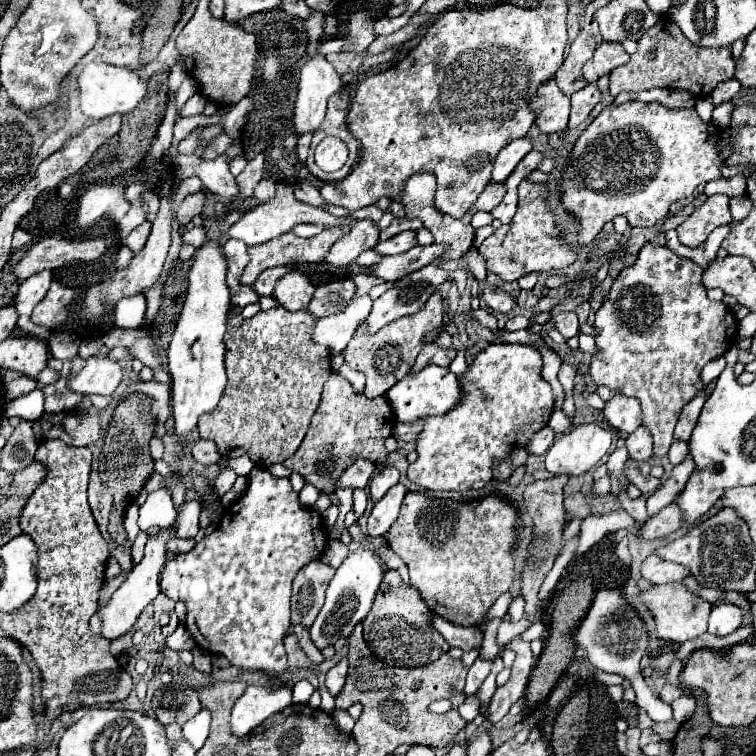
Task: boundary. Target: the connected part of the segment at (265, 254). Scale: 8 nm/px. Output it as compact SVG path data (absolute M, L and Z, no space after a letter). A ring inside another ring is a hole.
M338 227L338 229L324 229L322 233L310 237L310 239L302 239L302 237L296 237L294 233L284 233L282 237L276 237L268 243L262 243L262 245L254 245L254 247L248 247L248 253L250 253L250 261L240 277L240 285L248 285L252 287L258 273L262 273L264 269L268 267L278 267L278 265L292 265L292 263L316 263L316 261L324 261L326 253L330 251L330 247L340 239L344 237L346 233L350 231L350 227Z

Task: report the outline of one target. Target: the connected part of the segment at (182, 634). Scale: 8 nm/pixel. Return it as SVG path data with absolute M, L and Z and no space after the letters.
M178 625L178 629L166 637L166 647L172 651L182 651L182 649L192 649L196 643L190 637L190 633L186 631L184 625Z

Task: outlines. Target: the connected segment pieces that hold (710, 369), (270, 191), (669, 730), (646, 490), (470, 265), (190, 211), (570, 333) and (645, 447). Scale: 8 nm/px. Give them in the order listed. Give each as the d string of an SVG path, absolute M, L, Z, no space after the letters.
M720 357L720 359L714 359L714 361L710 361L704 369L702 369L702 381L706 381L706 383L710 383L710 381L714 381L720 373L722 373L722 369L726 367L726 361L724 361L724 357Z
M262 179L262 181L258 183L258 187L254 189L254 197L258 199L258 203L272 199L274 193L276 193L276 183L274 183L272 179Z
M672 721L672 723L662 723L662 725L660 725L660 723L654 723L652 729L654 729L664 741L672 741L674 735L676 735L676 731L678 731L678 723L674 723L674 721Z
M626 463L626 471L628 471L630 481L632 481L640 491L642 491L644 497L652 495L652 493L662 485L660 479L654 479L654 477L642 477L640 471L634 467L634 463Z
M472 247L464 257L462 257L462 261L464 261L464 265L466 265L466 269L476 277L476 279L486 279L486 261L484 261L484 257L478 253L478 249L476 247Z
M192 193L192 195L188 195L188 197L182 201L182 205L180 205L178 213L176 213L178 223L180 223L182 227L186 227L186 225L192 221L192 217L200 215L202 205L204 205L204 195L202 195L202 193Z
M560 311L560 313L552 315L550 321L554 323L554 327L560 331L560 335L564 339L578 335L578 317L574 311Z
M640 425L634 433L626 437L626 449L632 461L648 461L652 457L652 437L650 431Z

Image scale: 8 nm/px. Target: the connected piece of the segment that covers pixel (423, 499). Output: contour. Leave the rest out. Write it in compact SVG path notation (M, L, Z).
M408 491L406 497L404 497L404 503L402 503L402 509L400 509L400 517L394 521L394 525L390 527L388 535L390 535L390 549L408 565L410 569L410 585L414 589L420 591L422 599L426 601L428 609L440 617L444 617L446 621L450 623L456 623L456 625L476 625L480 623L484 617L486 617L486 611L490 609L490 605L504 593L512 587L512 581L514 581L514 557L516 557L516 519L518 519L518 511L516 507L506 501L504 497L500 495L488 495L484 499L478 499L478 501L466 501L466 503L460 503L460 501L452 501L452 499L432 499L432 497L426 497L424 493L418 493L418 491Z

